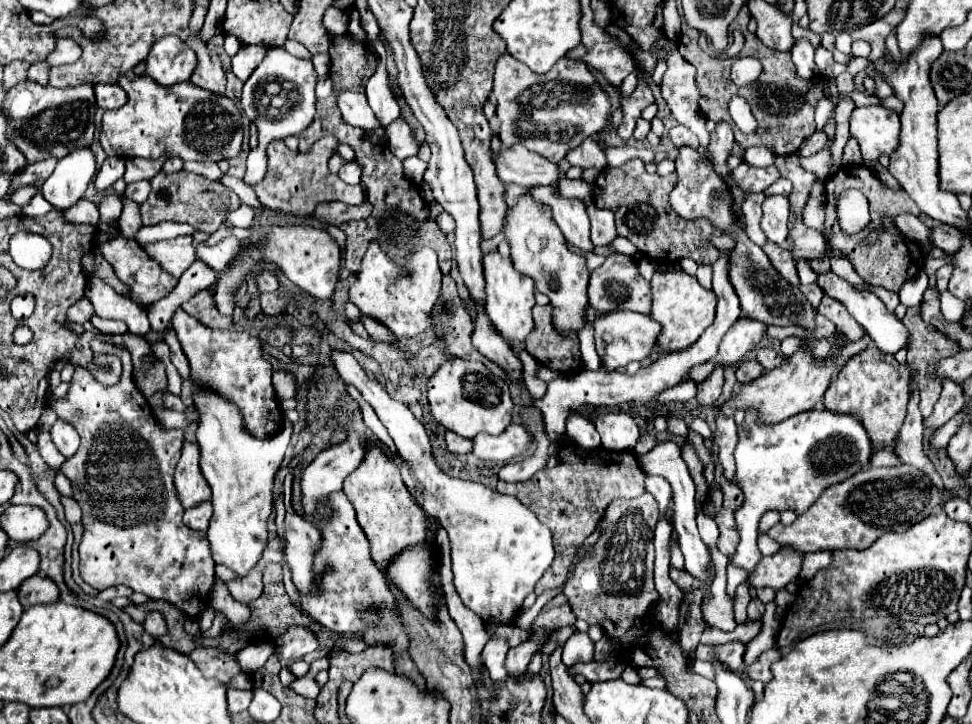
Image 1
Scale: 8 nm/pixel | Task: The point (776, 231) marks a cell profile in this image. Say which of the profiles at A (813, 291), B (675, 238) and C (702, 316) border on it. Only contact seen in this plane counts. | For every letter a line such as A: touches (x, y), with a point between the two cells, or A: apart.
A: apart
B: apart
C: apart

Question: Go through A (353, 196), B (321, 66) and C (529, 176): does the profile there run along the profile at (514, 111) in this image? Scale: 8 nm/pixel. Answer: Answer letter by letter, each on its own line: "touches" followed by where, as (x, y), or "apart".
A: apart
B: apart
C: touches (530, 151)

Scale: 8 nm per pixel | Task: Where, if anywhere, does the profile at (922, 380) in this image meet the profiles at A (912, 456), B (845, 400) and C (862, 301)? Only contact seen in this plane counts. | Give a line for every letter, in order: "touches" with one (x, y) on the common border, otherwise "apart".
A: touches (920, 399)
B: touches (911, 370)
C: touches (908, 331)

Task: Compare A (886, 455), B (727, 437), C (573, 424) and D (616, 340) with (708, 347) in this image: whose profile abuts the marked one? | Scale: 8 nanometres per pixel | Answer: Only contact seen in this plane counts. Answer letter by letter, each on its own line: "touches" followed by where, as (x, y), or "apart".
A: apart
B: apart
C: touches (565, 421)
D: touches (612, 370)

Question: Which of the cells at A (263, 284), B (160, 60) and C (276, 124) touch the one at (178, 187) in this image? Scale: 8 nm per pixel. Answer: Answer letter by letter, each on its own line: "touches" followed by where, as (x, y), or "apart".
A: apart
B: apart
C: apart

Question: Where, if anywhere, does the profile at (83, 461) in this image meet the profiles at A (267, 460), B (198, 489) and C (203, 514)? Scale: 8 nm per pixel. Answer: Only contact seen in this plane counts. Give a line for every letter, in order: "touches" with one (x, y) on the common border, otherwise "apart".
A: touches (209, 548)
B: touches (173, 478)
C: touches (188, 526)

